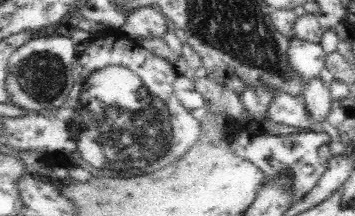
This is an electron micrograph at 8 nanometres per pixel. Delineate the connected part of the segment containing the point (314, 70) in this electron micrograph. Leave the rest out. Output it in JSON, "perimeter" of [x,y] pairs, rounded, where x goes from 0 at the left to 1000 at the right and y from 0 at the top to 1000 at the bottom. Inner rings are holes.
{"perimeter":[[[820,176],[811,236],[814,310],[865,380],[899,347],[899,329],[918,310],[918,250],[893,199],[873,199],[839,176]]]}

